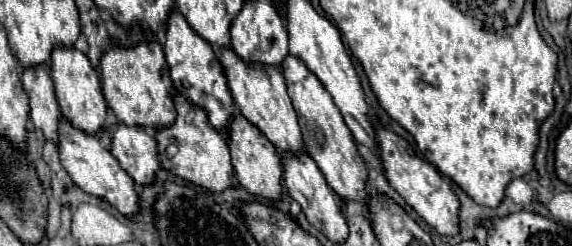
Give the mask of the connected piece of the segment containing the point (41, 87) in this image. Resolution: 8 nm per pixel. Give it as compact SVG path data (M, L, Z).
M43 66L29 68L23 72L23 88L29 94L31 122L37 130L43 132L47 142L59 142L59 124L61 110L55 98L55 86L49 72Z

